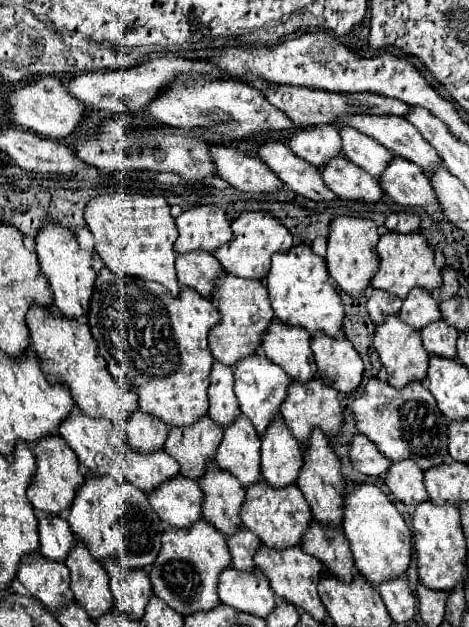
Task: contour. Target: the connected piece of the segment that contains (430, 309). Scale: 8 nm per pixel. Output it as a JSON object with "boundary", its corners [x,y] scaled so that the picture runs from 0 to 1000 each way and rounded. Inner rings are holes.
{"boundary":[[[883,461],[861,477],[861,486],[857,486],[857,496],[849,506],[887,528],[896,528],[908,518],[942,509],[934,483],[921,477],[917,467],[904,467],[900,461]]]}

